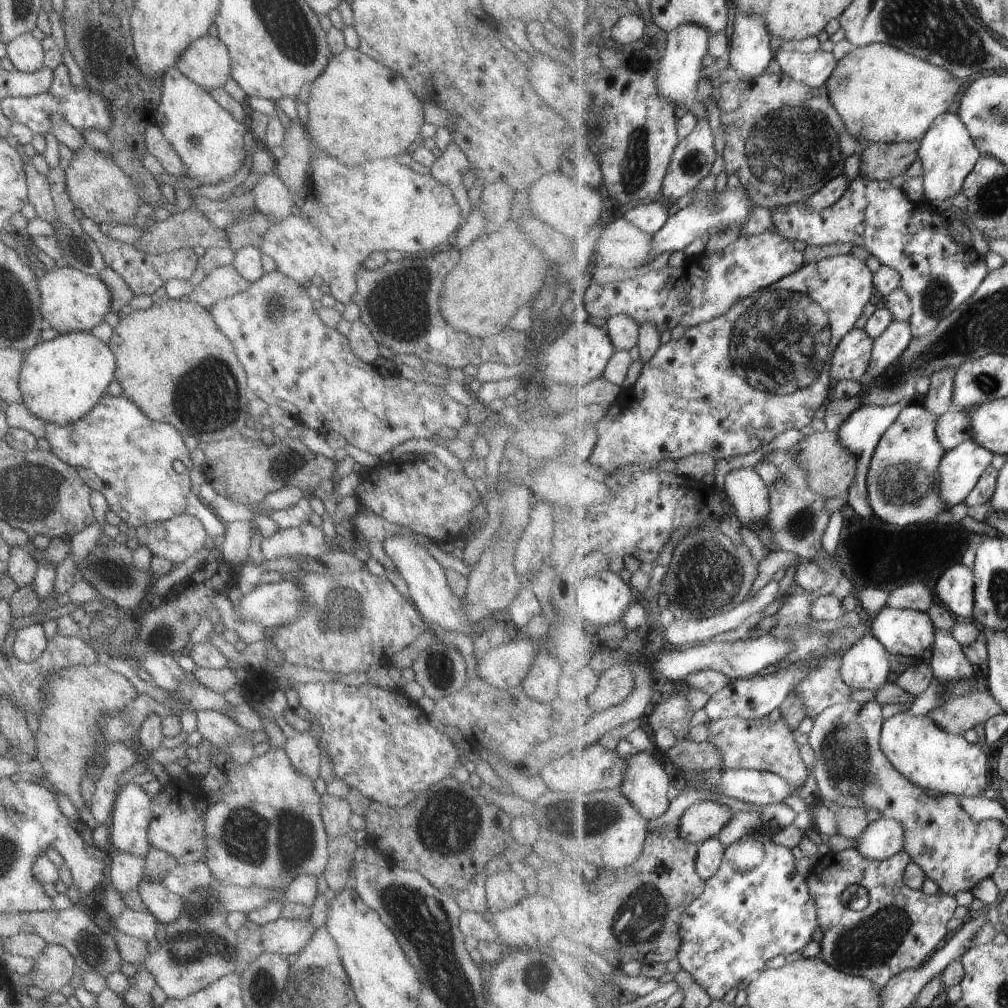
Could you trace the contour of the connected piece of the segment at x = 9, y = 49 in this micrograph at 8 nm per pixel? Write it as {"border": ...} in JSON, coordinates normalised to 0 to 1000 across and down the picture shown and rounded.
{"border":[[[24,33],[6,46],[6,57],[11,61],[15,69],[23,72],[35,71],[42,67],[42,54],[44,53],[39,40],[30,33]]]}

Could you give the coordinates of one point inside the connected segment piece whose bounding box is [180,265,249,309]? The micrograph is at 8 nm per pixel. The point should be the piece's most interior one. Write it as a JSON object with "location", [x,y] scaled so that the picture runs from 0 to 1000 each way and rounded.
{"location":[218,281]}

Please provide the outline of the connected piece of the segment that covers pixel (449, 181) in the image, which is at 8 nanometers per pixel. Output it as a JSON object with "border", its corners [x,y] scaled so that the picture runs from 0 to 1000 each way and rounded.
{"border":[[[448,143],[441,145],[441,148],[438,150],[438,155],[430,159],[430,163],[426,165],[426,173],[444,185],[445,188],[453,201],[456,209],[456,216],[458,220],[461,220],[463,212],[468,208],[467,200],[463,195],[463,190],[459,186],[457,176],[465,169],[465,161],[461,157],[461,153]]]}

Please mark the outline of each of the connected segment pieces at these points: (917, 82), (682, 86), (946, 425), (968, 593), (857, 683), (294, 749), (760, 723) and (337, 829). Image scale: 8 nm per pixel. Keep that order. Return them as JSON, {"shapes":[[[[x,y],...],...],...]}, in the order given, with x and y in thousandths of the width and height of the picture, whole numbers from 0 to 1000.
{"shapes":[[[[875,43],[845,48],[831,62],[825,79],[821,81],[824,103],[830,107],[840,129],[854,142],[914,141],[931,117],[943,107],[952,88],[958,89],[959,81],[947,77],[945,71],[898,52]]],[[[680,24],[664,29],[659,58],[651,64],[654,91],[662,99],[670,101],[674,108],[680,105],[681,110],[689,113],[693,120],[701,119],[703,115],[697,99],[693,97],[693,81],[697,81],[695,73],[697,74],[698,68],[695,63],[701,54],[701,42],[704,39],[705,32],[693,24]]],[[[942,408],[932,414],[932,438],[939,447],[949,444],[963,434],[963,413],[957,408]]],[[[943,558],[941,563],[931,574],[928,587],[946,612],[966,612],[968,592],[965,564],[952,558]]],[[[867,630],[856,632],[836,649],[835,673],[846,685],[869,687],[882,678],[888,653]]],[[[293,725],[292,730],[284,732],[280,740],[291,762],[299,770],[305,770],[309,776],[317,771],[314,735],[314,732],[311,731],[308,726]]],[[[776,709],[770,715],[763,715],[763,710],[750,714],[727,710],[703,716],[703,736],[709,738],[717,748],[717,764],[762,765],[781,772],[781,776],[797,779],[803,772],[804,762],[797,755],[796,740],[789,736],[787,724]]],[[[320,786],[317,790],[317,810],[321,818],[323,830],[332,831],[343,827],[346,820],[345,813],[349,808],[344,794],[326,790]]]]}

